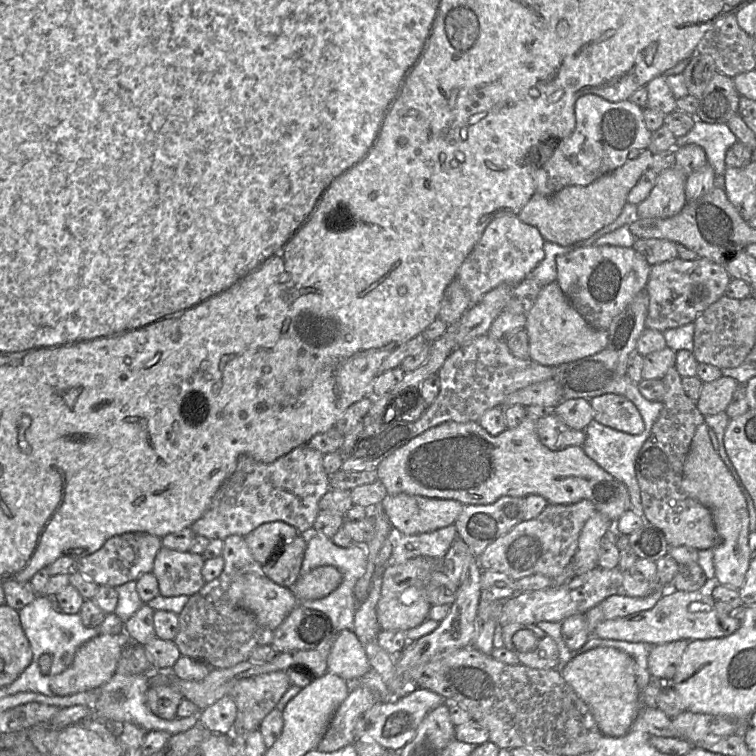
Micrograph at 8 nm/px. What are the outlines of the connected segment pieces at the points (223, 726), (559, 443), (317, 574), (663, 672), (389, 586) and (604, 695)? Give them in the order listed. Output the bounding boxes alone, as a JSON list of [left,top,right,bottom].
[[200,695,237,734],[536,414,586,451],[290,566,342,601],[648,640,689,680],[376,556,441,631],[560,647,643,737]]

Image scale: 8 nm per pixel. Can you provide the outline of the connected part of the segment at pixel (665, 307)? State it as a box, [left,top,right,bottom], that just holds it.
[645,257,731,333]

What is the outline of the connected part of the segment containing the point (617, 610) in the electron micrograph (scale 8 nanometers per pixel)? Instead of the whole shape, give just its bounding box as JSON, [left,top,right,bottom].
[600,585,671,619]

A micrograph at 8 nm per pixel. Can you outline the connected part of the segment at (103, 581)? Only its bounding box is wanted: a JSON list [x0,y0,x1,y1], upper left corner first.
[73,532,162,587]

